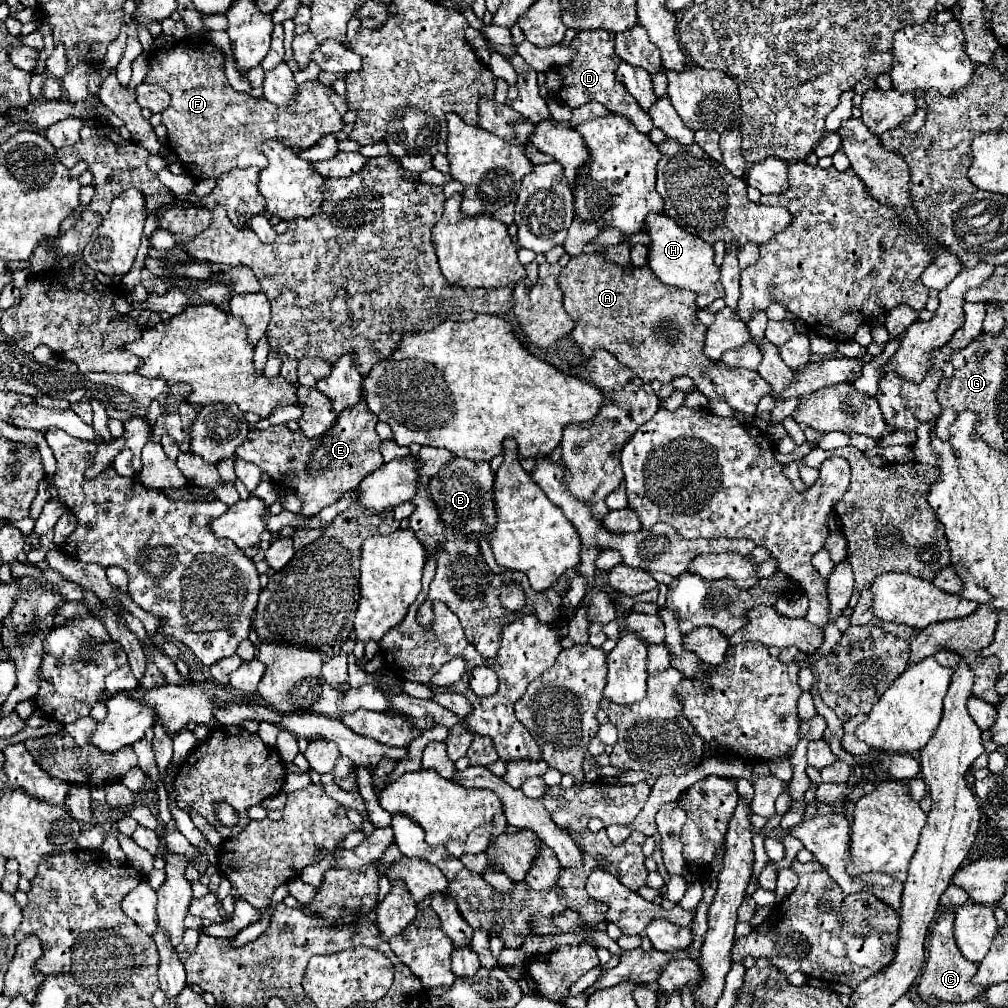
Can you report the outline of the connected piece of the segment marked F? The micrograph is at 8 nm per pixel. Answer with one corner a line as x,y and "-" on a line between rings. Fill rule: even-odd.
185,38
171,48
159,48
149,58
145,82
171,94
171,104
162,112
167,146
193,178
219,178
231,168
263,168
267,166
267,158
259,150
263,142
281,140
287,146
305,150
319,138
337,134
345,126
331,102
331,94
335,94
333,86
325,86
321,80
299,84
289,106
275,106
265,98
251,98
247,92
237,92
227,84
225,56
213,52
213,44
199,38

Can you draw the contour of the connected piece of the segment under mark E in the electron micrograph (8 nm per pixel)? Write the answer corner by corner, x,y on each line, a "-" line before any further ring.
357,402
355,406
343,410
337,416
333,430
323,436
307,438
301,430
291,432
285,424
269,426
267,430
251,430
245,442
237,448
235,456
253,462
271,476
277,488
293,490
303,500
303,516
313,516
321,508
335,504
341,494
359,486
363,476
371,474
383,464
379,444
381,438
375,432
377,418
367,410
367,402

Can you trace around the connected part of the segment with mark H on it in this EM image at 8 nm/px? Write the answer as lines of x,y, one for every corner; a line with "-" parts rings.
657,212
647,214
645,232
649,236
649,244
647,244
649,268
657,274
661,282
695,292
697,294
695,302
699,308
707,308
713,300
723,298
723,286
719,282
719,268
713,262
715,252
711,244
683,230
669,216

